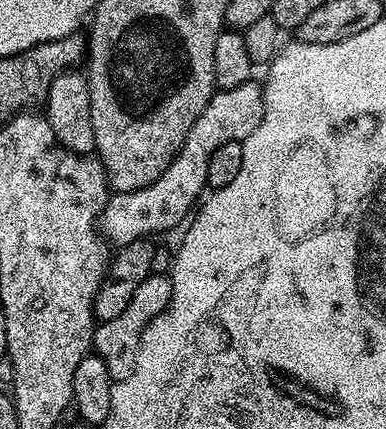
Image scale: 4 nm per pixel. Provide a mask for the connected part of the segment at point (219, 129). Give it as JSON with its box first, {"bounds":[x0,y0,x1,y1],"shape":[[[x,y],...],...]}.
{"bounds":[98,79,264,246],"shape":[[[251,79],[242,86],[219,89],[210,98],[206,110],[198,114],[198,122],[194,122],[186,142],[180,147],[180,153],[172,159],[172,165],[153,184],[133,192],[109,195],[98,221],[99,231],[109,245],[123,246],[135,240],[152,238],[155,237],[155,232],[169,232],[174,226],[178,226],[178,222],[189,219],[205,191],[208,167],[214,150],[218,150],[218,146],[226,142],[242,142],[250,134],[254,134],[254,130],[258,130],[258,122],[262,122],[264,90],[256,83],[255,79]]]}

